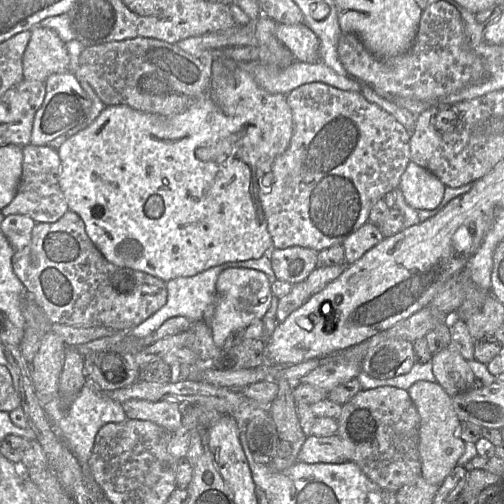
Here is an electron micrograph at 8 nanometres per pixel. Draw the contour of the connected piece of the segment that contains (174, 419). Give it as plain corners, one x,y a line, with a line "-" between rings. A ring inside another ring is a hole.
131,399
122,404
127,419
153,422
174,433
182,423
182,405
176,401

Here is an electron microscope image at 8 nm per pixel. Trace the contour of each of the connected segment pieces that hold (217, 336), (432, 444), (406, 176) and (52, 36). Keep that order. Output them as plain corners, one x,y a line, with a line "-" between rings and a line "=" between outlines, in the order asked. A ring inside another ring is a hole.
239,267
224,269
216,282
216,300
209,321
216,346
222,348
225,340
232,332
245,329
254,320
262,319
270,307
272,297
271,284
264,272
=
417,381
407,391
420,416
422,478
429,484
440,486
465,452
465,442
460,437
461,421
453,409
452,397
438,383
=
410,161
401,176
399,190
416,210
433,210
442,201
446,186
430,171
=
35,26
23,55
23,79
45,82
55,73
69,71
70,57
58,34
46,27

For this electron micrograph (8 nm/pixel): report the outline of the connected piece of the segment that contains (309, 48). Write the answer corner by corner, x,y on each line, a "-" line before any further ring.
278,23
276,37
291,51
296,61
307,63
320,61
320,41
305,23
297,25

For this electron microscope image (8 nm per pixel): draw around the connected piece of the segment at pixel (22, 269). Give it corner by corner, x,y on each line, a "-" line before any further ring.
70,210
56,222
36,223
30,244
14,253
12,268
52,323
131,331
167,302
163,280
108,262
88,237
83,220

